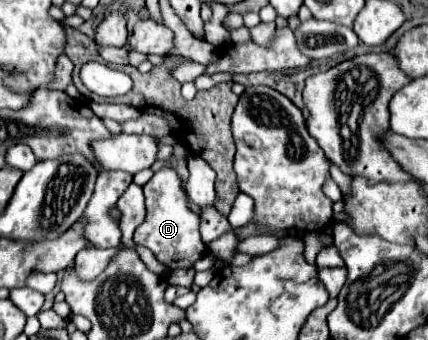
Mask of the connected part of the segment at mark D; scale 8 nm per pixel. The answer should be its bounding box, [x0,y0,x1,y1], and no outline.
[135,165,207,271]

